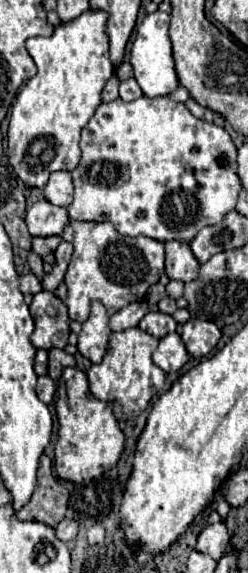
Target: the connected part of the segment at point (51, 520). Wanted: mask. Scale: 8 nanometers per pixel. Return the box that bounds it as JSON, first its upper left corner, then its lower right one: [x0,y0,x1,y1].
[16,455,69,527]

